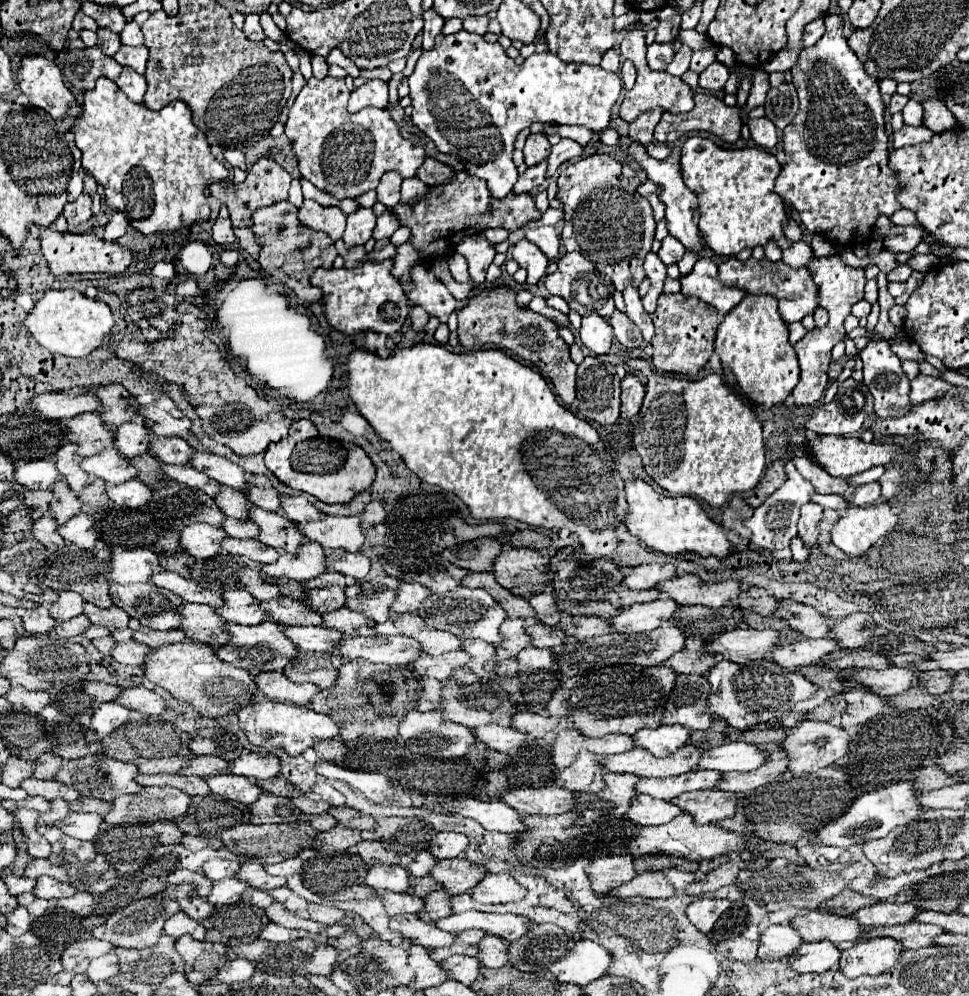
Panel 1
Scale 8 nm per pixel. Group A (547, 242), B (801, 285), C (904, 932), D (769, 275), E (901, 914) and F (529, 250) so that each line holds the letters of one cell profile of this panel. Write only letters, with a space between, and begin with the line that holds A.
A
B D
C
E
F

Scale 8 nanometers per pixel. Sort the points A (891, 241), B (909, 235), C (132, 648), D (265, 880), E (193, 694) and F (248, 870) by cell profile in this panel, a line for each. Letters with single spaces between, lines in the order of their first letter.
A B
C
D F
E

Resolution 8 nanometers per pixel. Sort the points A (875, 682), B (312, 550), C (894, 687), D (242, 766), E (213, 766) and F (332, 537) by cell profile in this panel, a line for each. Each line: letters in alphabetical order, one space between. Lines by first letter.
A C
B
D
E
F

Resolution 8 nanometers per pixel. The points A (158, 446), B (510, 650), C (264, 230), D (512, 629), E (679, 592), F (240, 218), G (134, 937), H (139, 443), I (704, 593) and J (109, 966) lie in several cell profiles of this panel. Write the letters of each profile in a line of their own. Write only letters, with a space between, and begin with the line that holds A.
A
B D
C
E I
F
G
H
J

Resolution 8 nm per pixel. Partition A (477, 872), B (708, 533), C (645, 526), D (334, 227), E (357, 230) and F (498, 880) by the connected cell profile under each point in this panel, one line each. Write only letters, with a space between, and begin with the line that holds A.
A
B C
D
E
F

